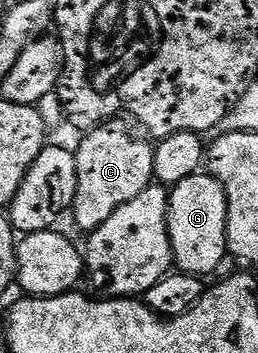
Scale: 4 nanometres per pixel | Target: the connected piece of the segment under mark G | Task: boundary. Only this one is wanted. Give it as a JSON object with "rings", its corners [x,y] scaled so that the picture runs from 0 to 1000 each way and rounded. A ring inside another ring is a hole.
{"rings":[[[779,484],[736,496],[736,507],[705,507],[705,518],[663,527],[651,550],[651,674],[667,691],[667,737],[678,759],[702,773],[744,773],[756,785],[791,790],[802,788],[802,773],[822,773],[853,748],[864,745],[868,728],[888,725],[884,711],[884,567],[876,564],[876,541],[868,524],[849,507],[826,501],[818,490],[802,484]]]}

